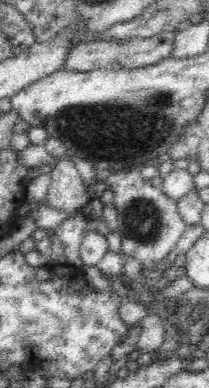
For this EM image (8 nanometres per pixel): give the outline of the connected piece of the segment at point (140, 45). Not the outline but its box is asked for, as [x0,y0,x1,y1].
[62,31,175,72]

